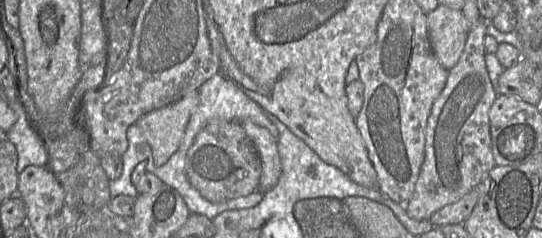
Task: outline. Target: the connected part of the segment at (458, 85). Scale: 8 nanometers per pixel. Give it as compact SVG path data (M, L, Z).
M480 17L469 31L464 50L457 64L448 70L445 86L432 105L426 126L424 161L414 193L405 204L406 211L412 219L429 220L435 212L457 202L473 188L478 187L486 174L496 166L491 143L489 110L499 94L491 83L486 66L486 28L486 21Z

